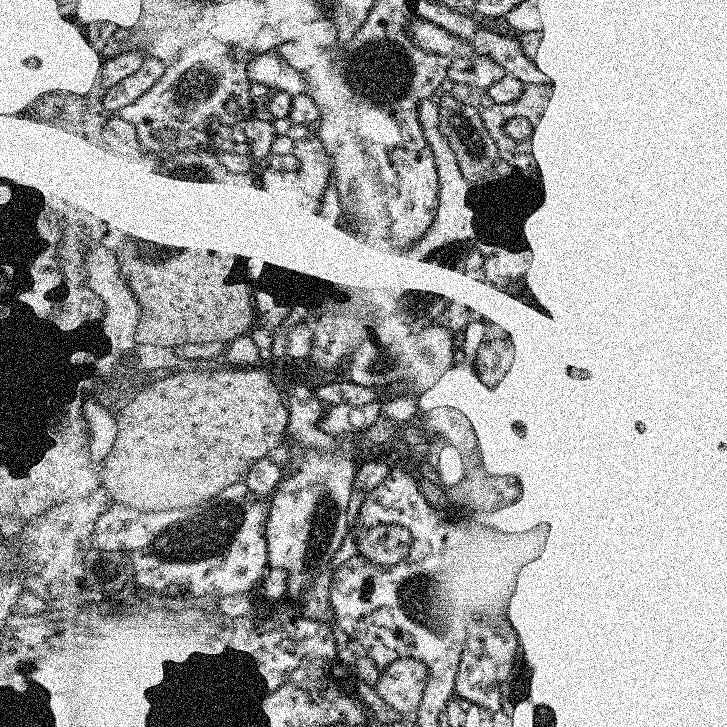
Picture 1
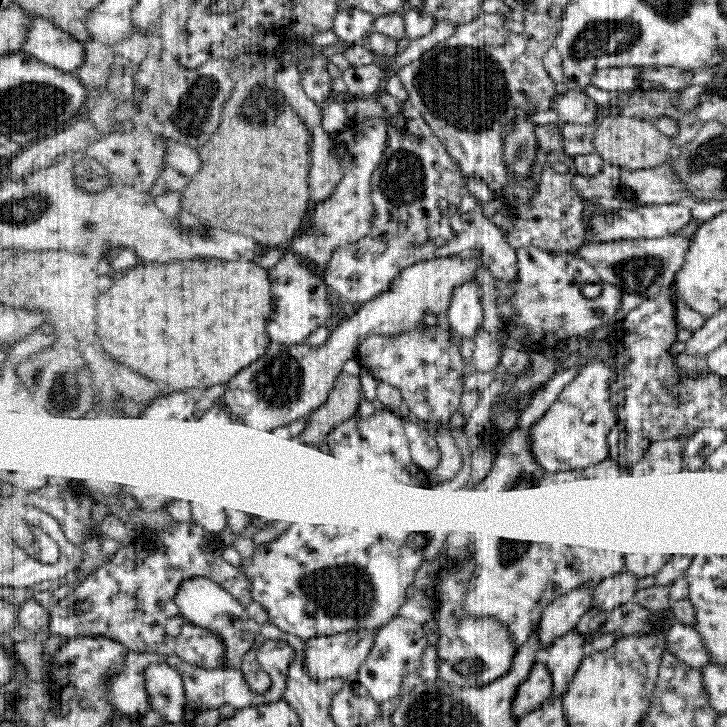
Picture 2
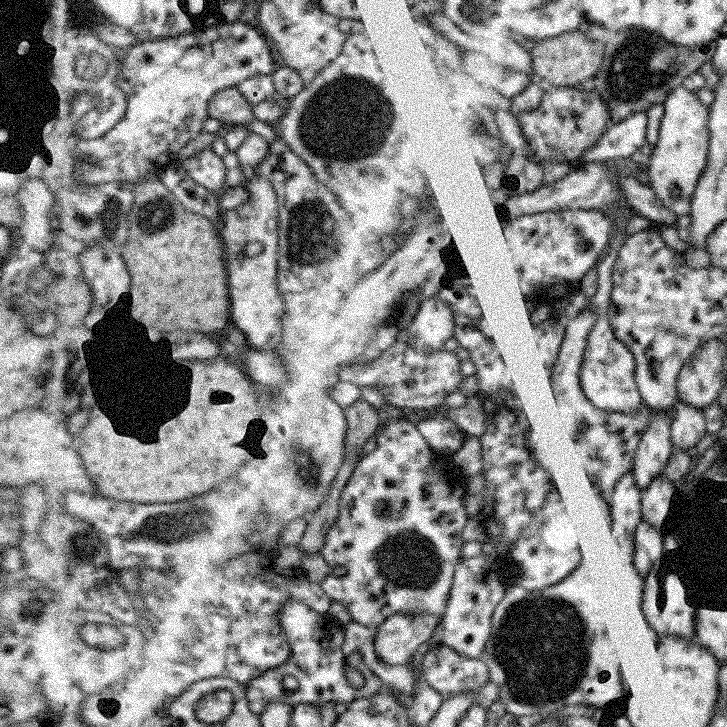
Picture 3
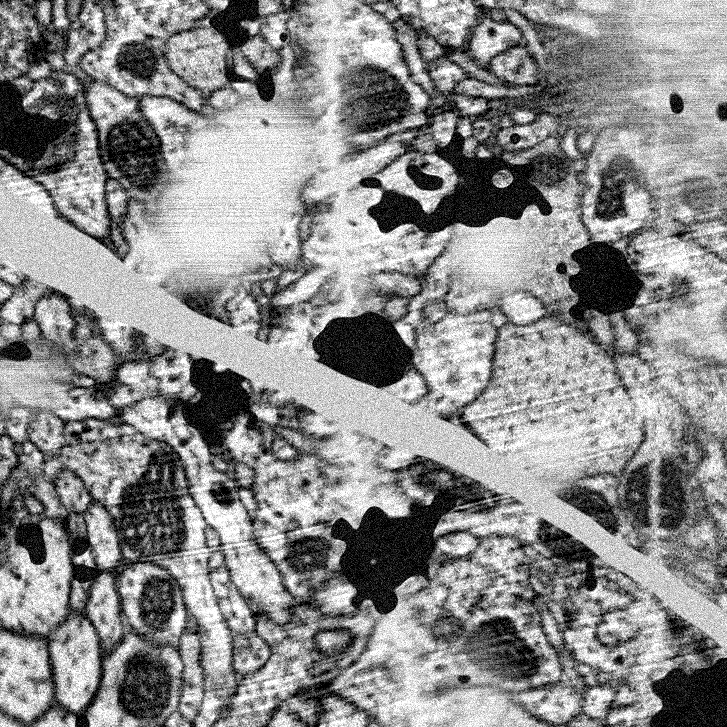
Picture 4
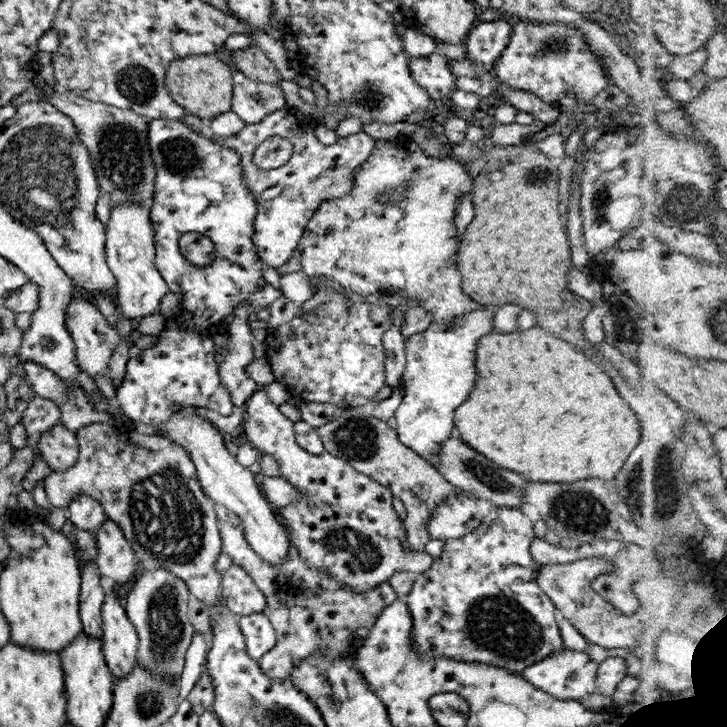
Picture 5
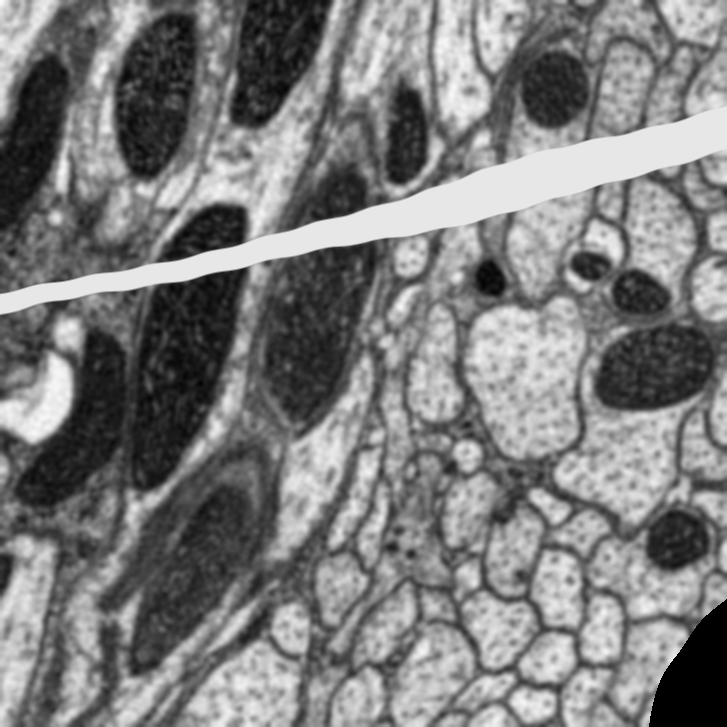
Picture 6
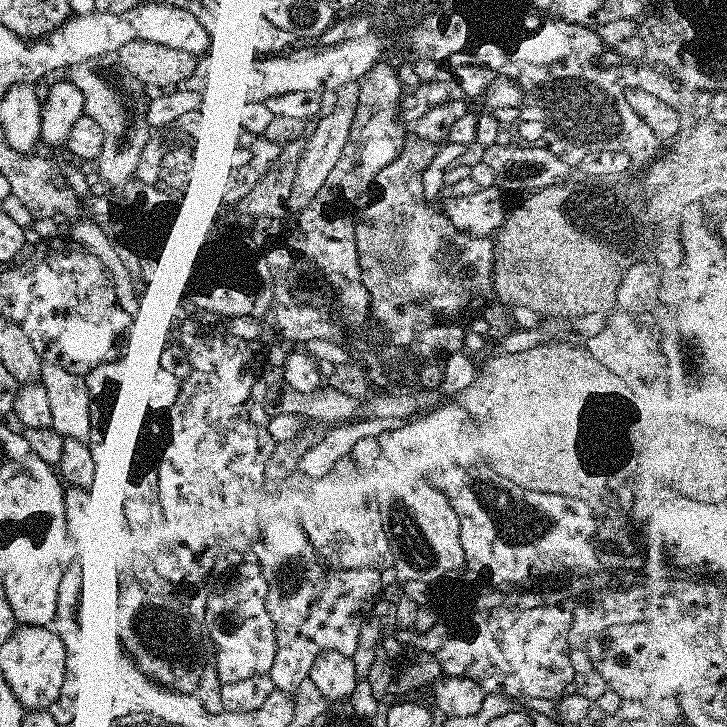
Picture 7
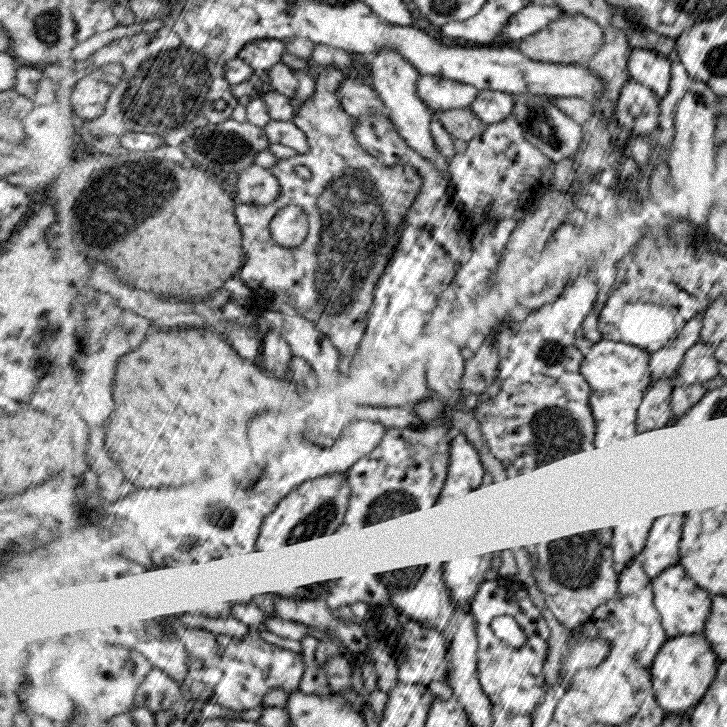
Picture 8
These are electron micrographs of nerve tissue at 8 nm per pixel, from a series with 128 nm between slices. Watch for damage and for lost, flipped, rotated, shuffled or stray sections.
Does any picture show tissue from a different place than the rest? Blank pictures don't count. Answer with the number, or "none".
6

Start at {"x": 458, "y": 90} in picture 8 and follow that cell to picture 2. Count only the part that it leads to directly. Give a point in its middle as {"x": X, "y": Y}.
{"x": 577, "y": 138}

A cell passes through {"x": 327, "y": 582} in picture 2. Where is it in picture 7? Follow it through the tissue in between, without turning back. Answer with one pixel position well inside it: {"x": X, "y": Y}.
{"x": 311, "y": 608}

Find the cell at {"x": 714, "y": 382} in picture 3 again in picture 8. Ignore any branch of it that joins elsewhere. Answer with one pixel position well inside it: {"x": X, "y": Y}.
{"x": 720, "y": 320}

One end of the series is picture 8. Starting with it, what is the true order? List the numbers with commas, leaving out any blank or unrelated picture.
8, 7, 1, 3, 2, 4, 5

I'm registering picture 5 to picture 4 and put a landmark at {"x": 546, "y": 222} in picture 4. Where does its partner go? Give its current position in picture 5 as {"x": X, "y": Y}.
{"x": 532, "y": 234}

